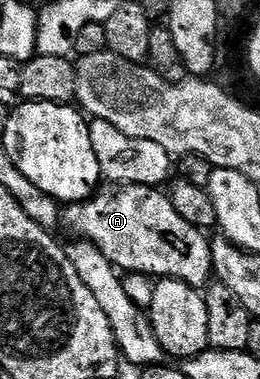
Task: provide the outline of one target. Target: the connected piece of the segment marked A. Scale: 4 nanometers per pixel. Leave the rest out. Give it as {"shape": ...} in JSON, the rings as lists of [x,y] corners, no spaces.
{"shape":[[[107,183],[97,189],[93,198],[85,201],[83,219],[79,219],[77,211],[79,209],[75,209],[75,215],[69,215],[71,225],[75,225],[77,229],[81,227],[81,231],[93,231],[91,242],[96,244],[118,270],[155,275],[157,279],[179,279],[198,289],[206,288],[212,280],[213,262],[211,261],[210,240],[204,236],[206,234],[200,228],[191,225],[189,221],[179,216],[175,207],[171,205],[168,194],[160,188],[141,186],[138,183]]]}

